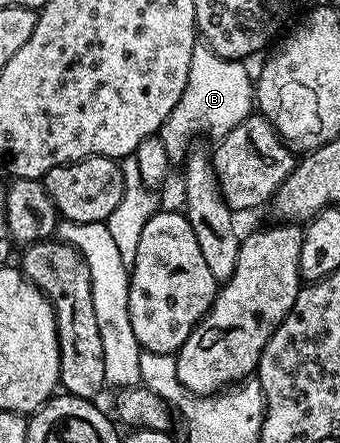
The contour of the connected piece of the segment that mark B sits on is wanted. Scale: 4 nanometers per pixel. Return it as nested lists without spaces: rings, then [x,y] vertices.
[[[196,43],[189,62],[189,78],[185,90],[157,133],[164,142],[171,162],[186,160],[192,147],[191,139],[198,132],[203,136],[221,138],[229,134],[229,130],[241,126],[241,122],[245,122],[245,118],[252,115],[256,107],[256,85],[253,83],[253,72],[247,66],[242,60],[221,58],[221,54],[217,54],[205,43]]]

